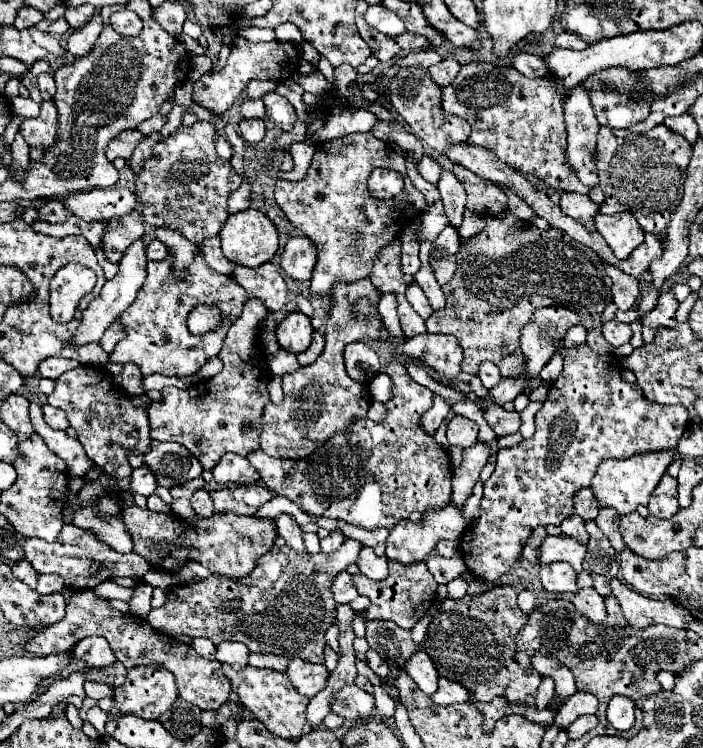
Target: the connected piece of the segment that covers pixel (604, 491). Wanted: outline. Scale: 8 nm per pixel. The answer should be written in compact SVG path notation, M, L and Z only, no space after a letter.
M658 450L658 452L634 454L632 458L624 458L624 460L604 460L598 466L596 476L592 478L592 490L598 498L598 504L612 506L620 514L632 514L638 504L648 504L650 494L654 492L656 484L660 482L666 468L674 460L676 452L678 450Z

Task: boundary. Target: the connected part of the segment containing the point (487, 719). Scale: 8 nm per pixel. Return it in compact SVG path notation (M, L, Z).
M494 698L490 702L478 702L478 700L472 700L472 704L482 712L484 716L484 722L482 722L482 730L484 732L490 732L496 724L498 718L502 716L508 716L512 714L512 704L506 700L506 698Z

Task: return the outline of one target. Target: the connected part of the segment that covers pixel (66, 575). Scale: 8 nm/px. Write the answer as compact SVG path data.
M66 524L60 532L60 538L52 544L40 538L26 538L24 558L34 566L38 574L60 574L64 578L64 586L72 590L94 588L104 580L112 580L118 576L142 576L152 568L148 560L138 552L132 550L128 554L120 554L106 542L100 542L100 538L90 530L82 530L74 524Z

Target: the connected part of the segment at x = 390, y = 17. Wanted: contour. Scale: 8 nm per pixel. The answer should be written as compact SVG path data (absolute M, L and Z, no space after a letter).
M370 6L368 12L364 14L364 20L374 26L376 30L380 30L382 34L386 36L396 36L396 34L402 34L404 32L404 22L402 18L392 12L392 10L386 10L384 6Z

